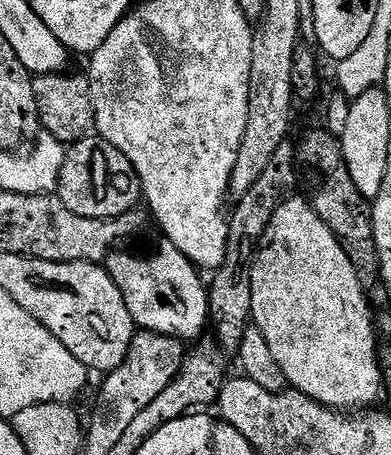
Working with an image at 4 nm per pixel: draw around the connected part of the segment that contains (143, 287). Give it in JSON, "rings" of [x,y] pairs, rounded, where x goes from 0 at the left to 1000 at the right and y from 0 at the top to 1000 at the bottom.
{"rings":[[[404,527],[402,549],[384,565],[348,565],[340,556],[292,552],[269,567],[269,593],[294,613],[294,631],[335,684],[335,701],[353,725],[450,741],[465,754],[486,754],[535,714],[535,637],[514,620],[517,602],[448,543],[448,534]]]}

